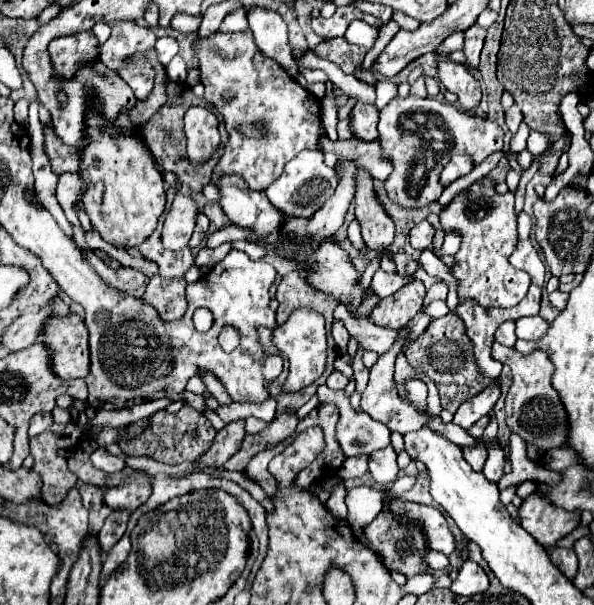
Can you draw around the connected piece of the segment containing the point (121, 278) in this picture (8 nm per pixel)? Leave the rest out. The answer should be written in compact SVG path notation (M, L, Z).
M78 246L78 250L82 252L82 256L86 258L86 262L92 266L92 270L104 280L106 286L114 288L114 290L122 290L122 292L132 292L142 288L142 284L146 284L146 274L142 274L140 270L134 268L120 268L120 270L112 270L110 266L106 266L92 248L86 246Z

